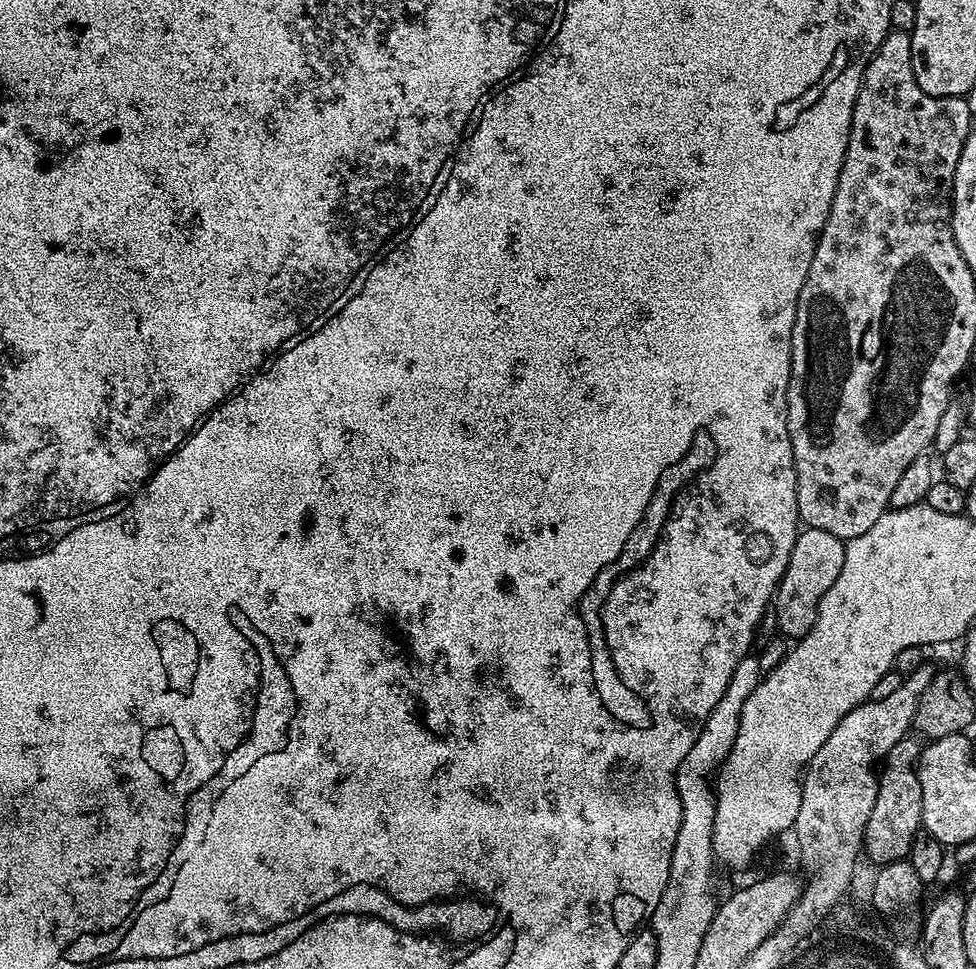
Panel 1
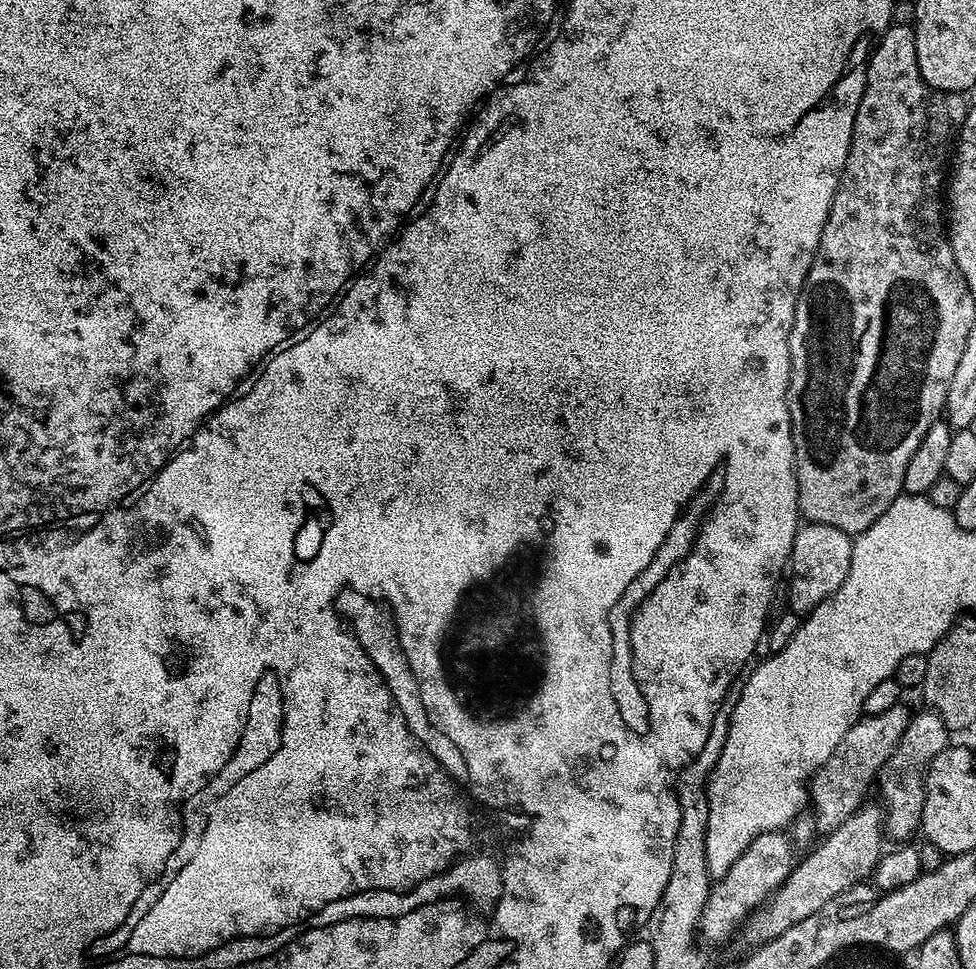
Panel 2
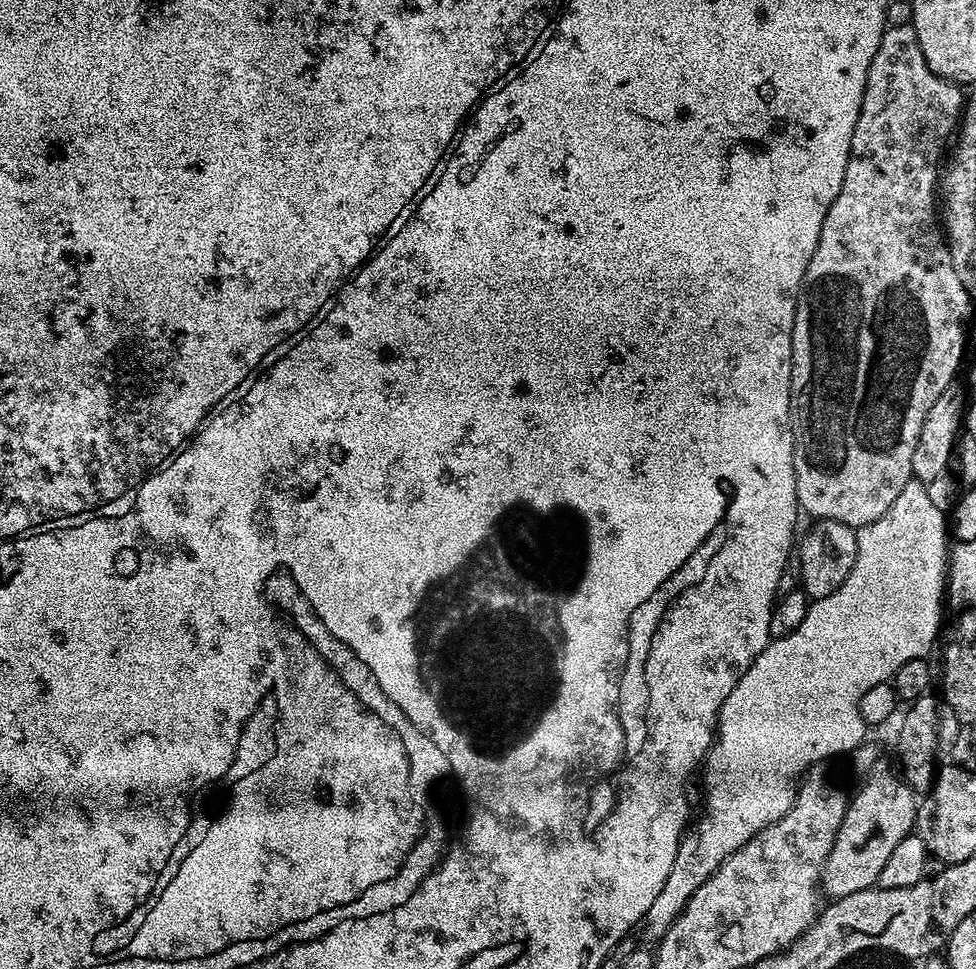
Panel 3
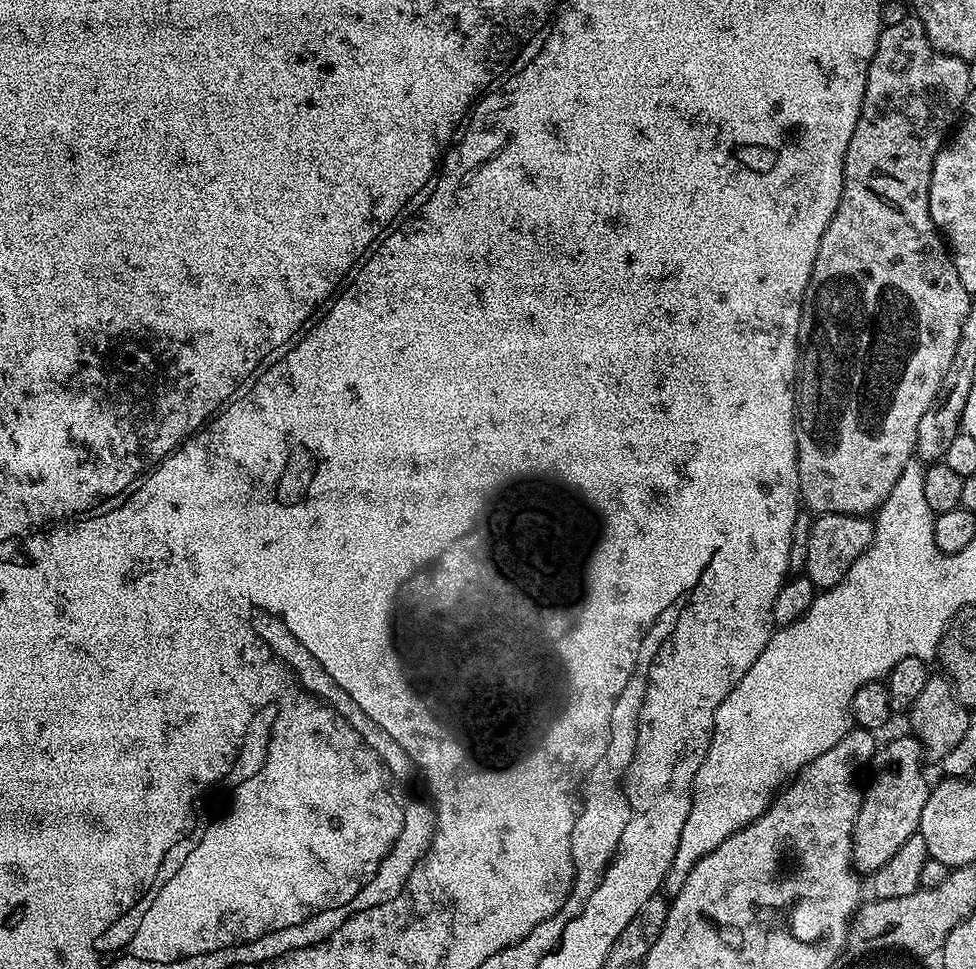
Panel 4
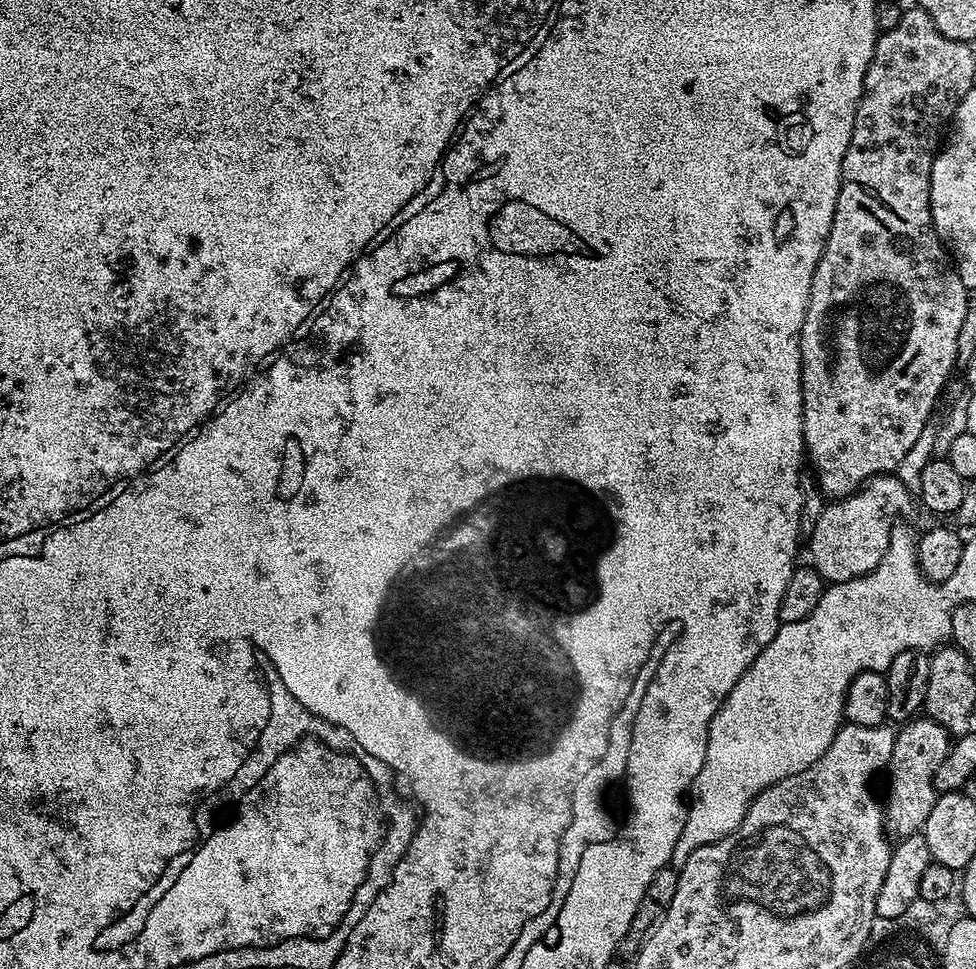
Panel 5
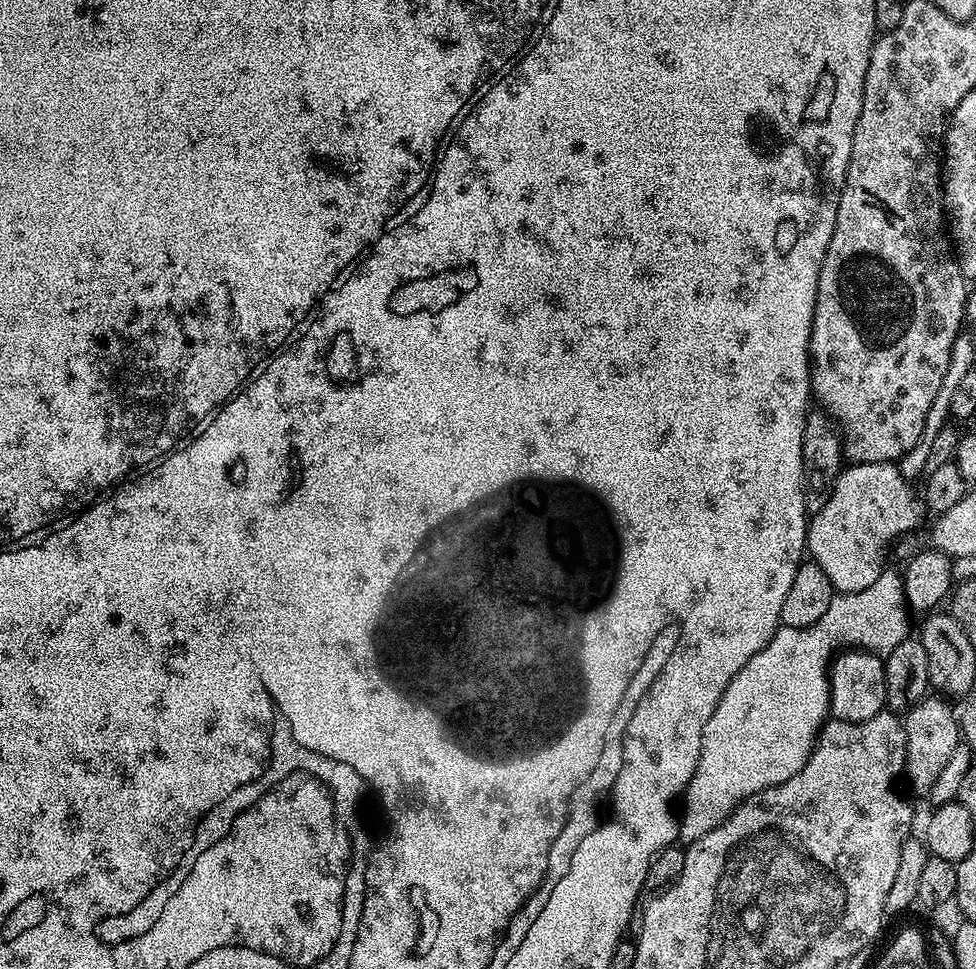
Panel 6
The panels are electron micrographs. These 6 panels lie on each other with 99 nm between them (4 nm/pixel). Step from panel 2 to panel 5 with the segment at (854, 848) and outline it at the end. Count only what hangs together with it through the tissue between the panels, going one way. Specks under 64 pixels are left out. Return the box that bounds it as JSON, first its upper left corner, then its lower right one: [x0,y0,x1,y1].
[883,718,950,840]

